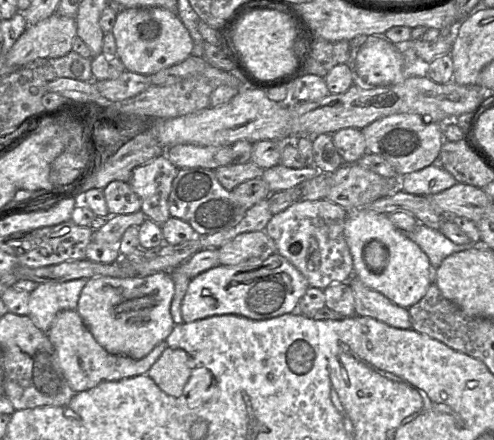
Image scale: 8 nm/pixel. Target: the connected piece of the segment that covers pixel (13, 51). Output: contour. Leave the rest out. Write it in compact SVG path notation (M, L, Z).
M56 13L28 25L7 54L9 67L23 68L42 58L60 58L72 51L77 36L75 18Z

